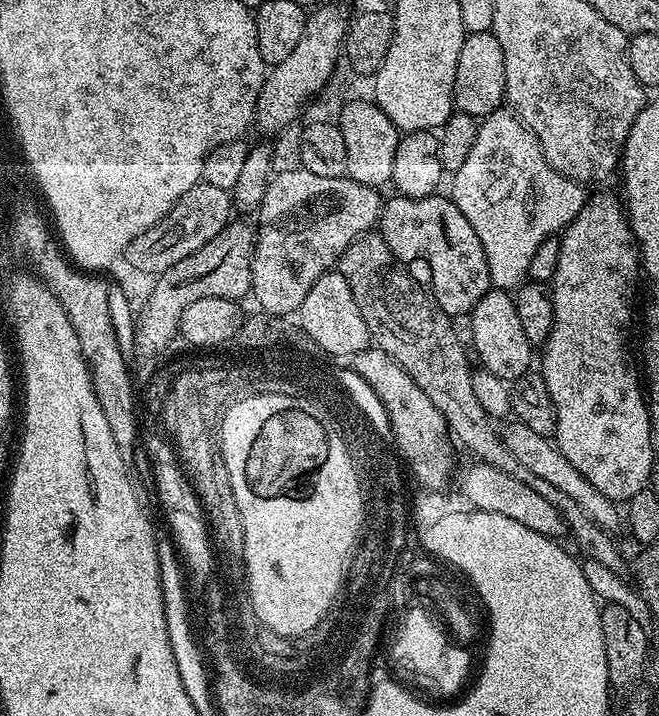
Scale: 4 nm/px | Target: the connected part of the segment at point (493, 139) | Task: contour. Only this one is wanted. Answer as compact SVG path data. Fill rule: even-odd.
M494 111L483 117L479 125L474 146L470 149L462 170L458 170L451 177L450 198L456 203L458 210L466 214L466 222L474 226L474 234L478 234L478 242L482 242L492 288L512 290L527 277L530 258L534 258L538 246L563 233L569 222L580 213L586 202L586 188L585 185L577 184L575 180L566 178L549 166L542 154L542 146L536 140L536 135L511 111Z

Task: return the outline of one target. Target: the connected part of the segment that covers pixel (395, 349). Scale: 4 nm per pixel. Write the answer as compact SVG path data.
M365 234L360 239L354 241L338 261L338 270L342 278L346 278L346 286L350 286L350 294L354 294L354 302L358 302L358 310L368 327L368 335L371 343L375 347L382 349L394 362L398 364L422 388L423 393L433 402L442 414L444 421L447 423L449 433L468 450L470 450L481 463L491 466L494 469L501 470L502 474L507 474L510 478L515 478L523 485L528 485L535 493L541 494L542 498L556 506L560 515L564 519L569 535L573 536L577 548L583 553L585 559L591 559L609 568L618 576L623 577L626 572L626 562L614 542L614 536L597 525L579 504L572 500L568 493L555 488L553 484L539 478L538 475L529 472L527 467L522 465L518 458L508 450L503 442L503 437L499 431L495 430L495 423L491 417L482 408L478 402L477 396L474 395L471 385L473 373L470 371L469 362L466 360L464 353L465 341L460 341L458 333L452 329L453 321L445 312L441 312L436 307L436 301L427 291L424 292L416 285L416 280L407 272L405 261L399 260L386 246L386 242L379 234Z

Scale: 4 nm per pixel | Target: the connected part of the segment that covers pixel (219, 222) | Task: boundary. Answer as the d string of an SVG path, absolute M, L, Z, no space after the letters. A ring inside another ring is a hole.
M203 182L195 184L193 188L186 190L186 194L182 194L180 201L158 223L150 226L150 230L138 234L134 242L130 242L126 259L134 270L145 272L155 278L161 272L170 270L174 262L190 258L194 250L202 250L202 246L206 246L206 242L214 238L214 234L221 232L233 216L229 189L210 186Z

